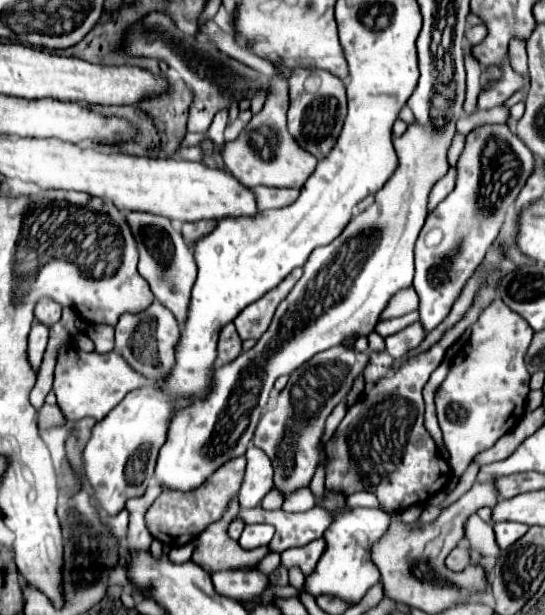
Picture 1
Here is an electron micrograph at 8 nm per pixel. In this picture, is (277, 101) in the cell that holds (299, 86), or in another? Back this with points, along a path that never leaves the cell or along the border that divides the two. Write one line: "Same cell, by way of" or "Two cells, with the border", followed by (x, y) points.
Two cells, with the border (288, 78), (290, 107), (287, 113), (287, 127), (290, 134), (298, 141), (298, 144), (301, 144), (317, 159)

